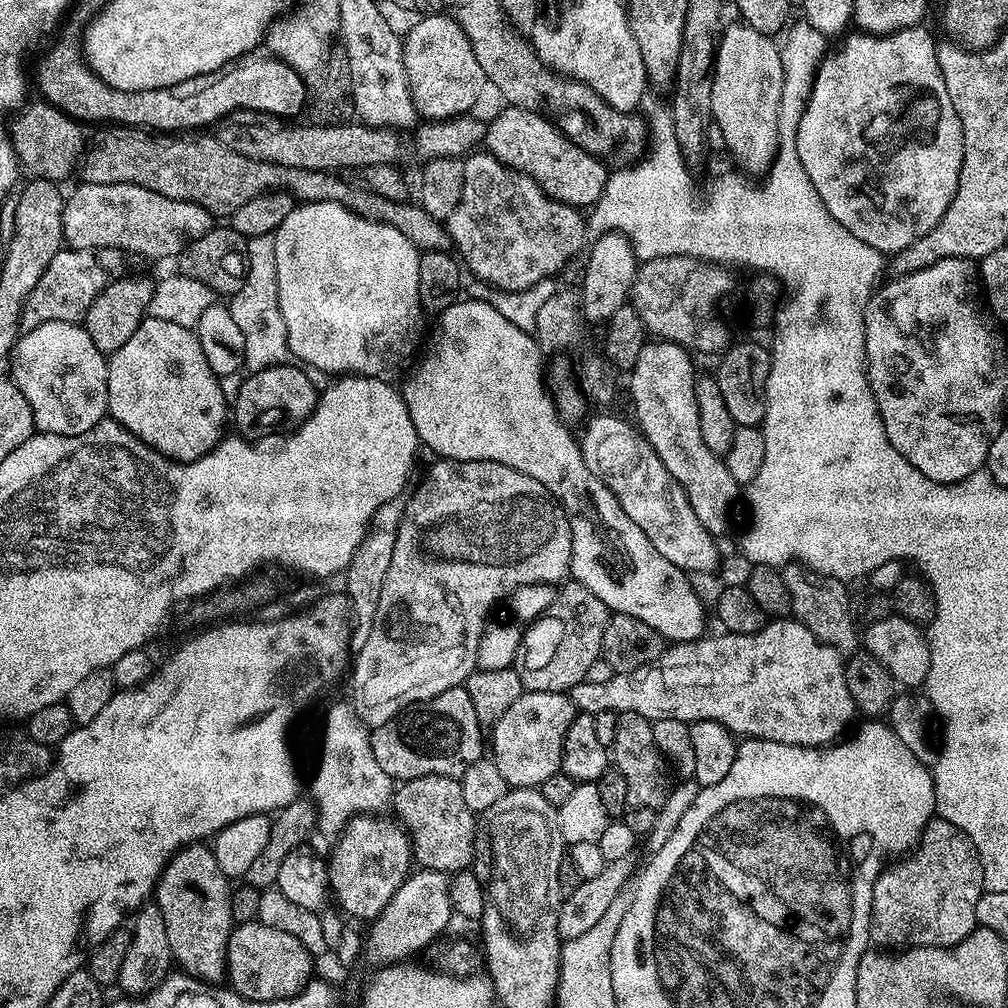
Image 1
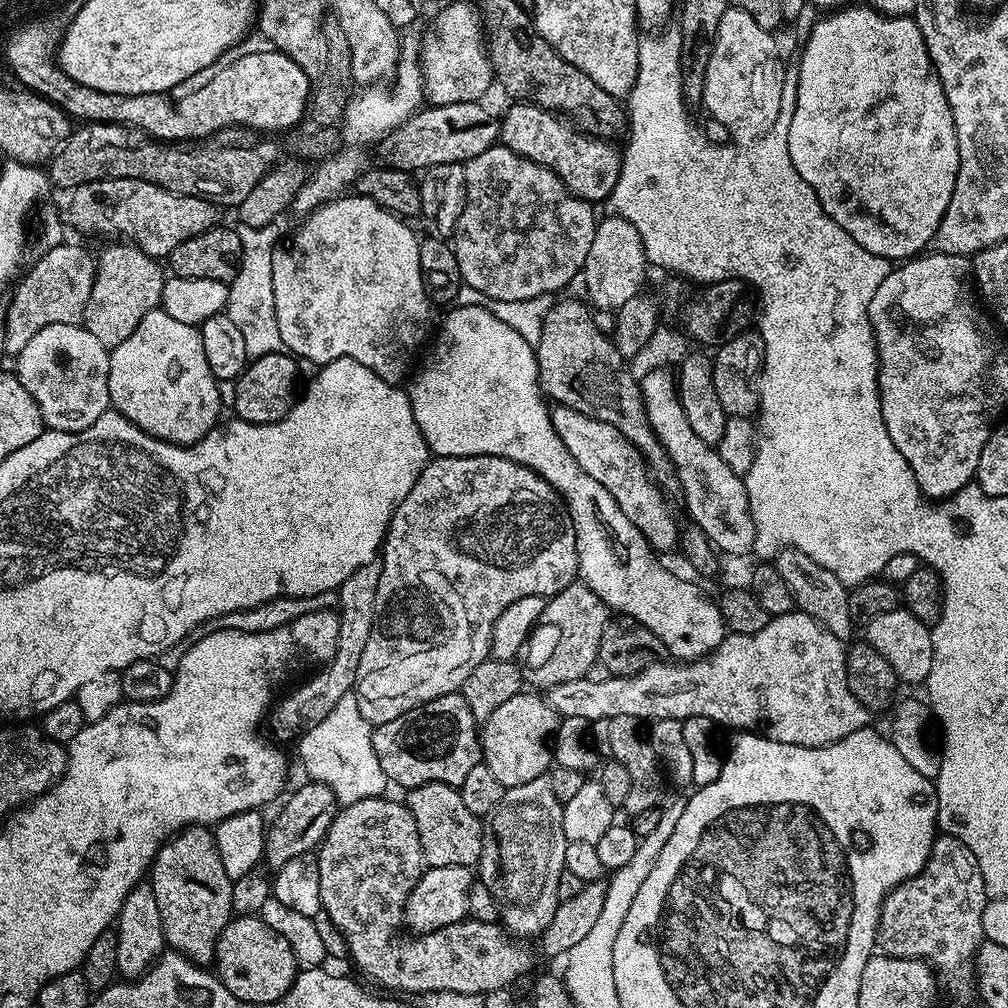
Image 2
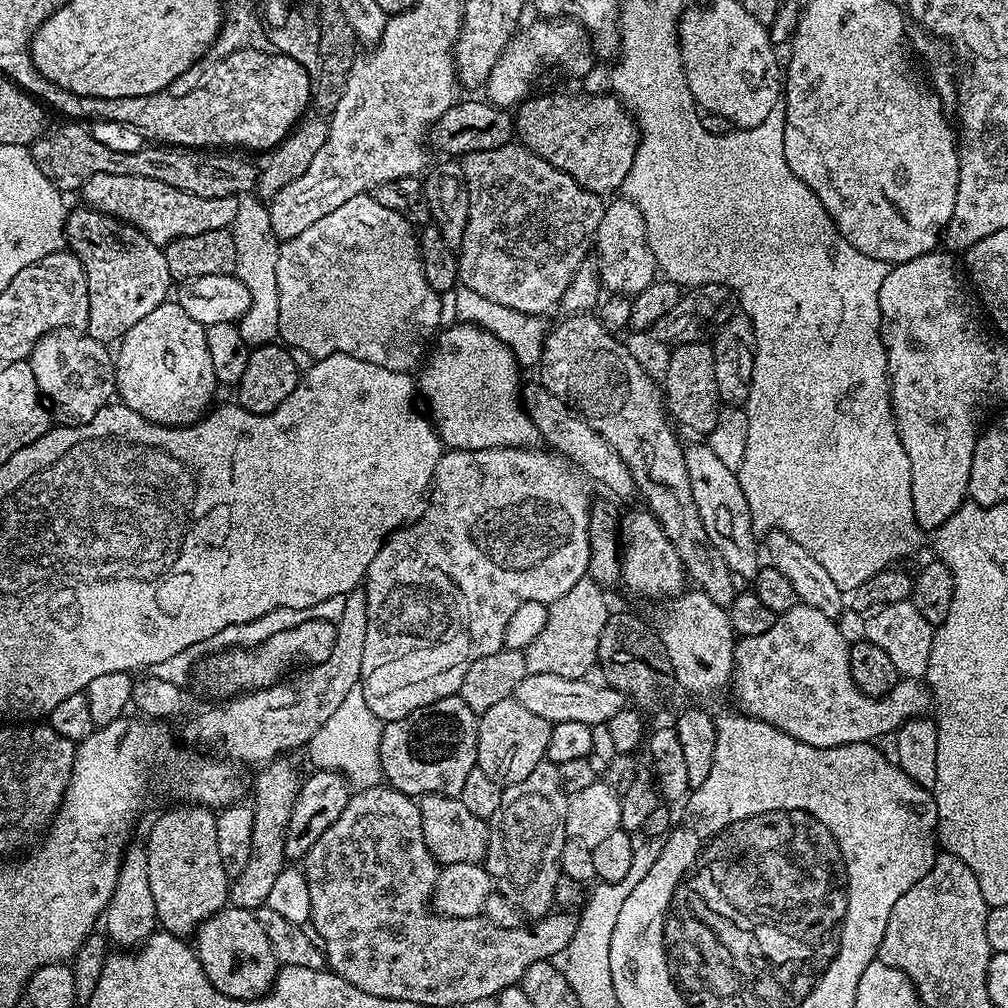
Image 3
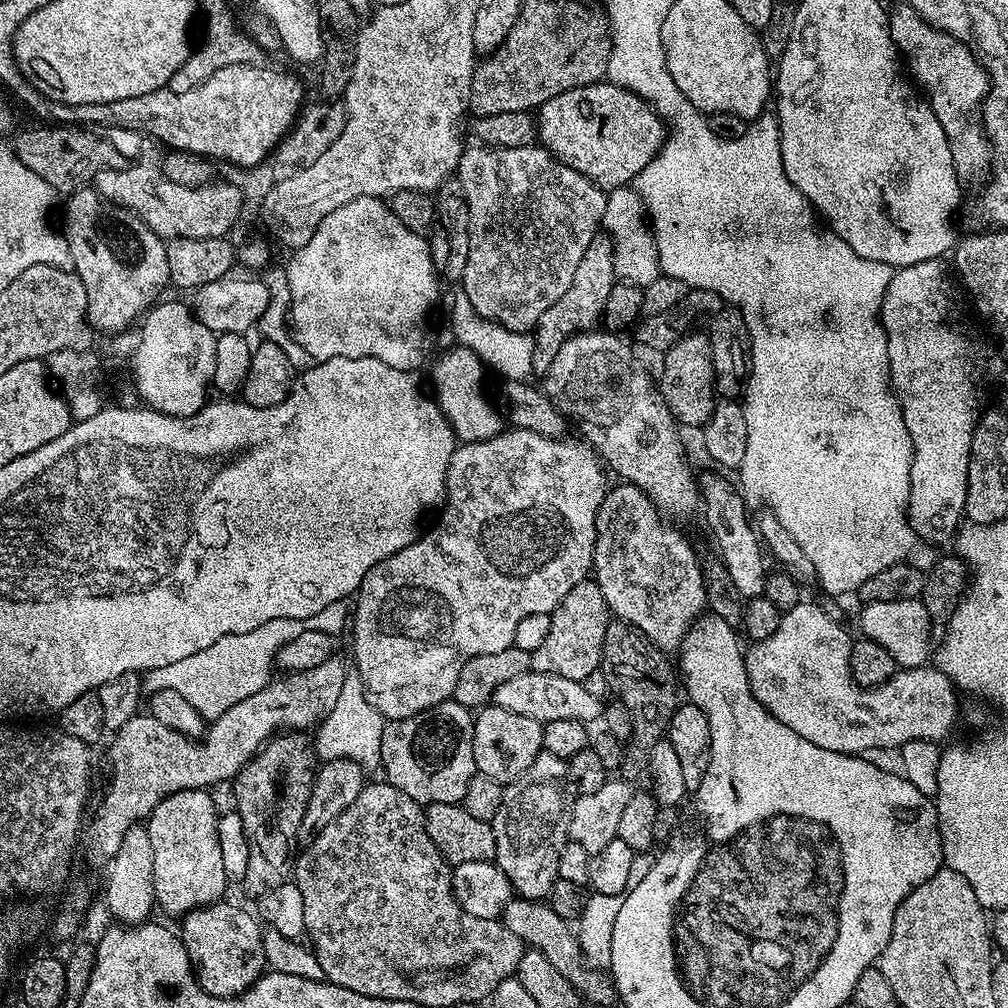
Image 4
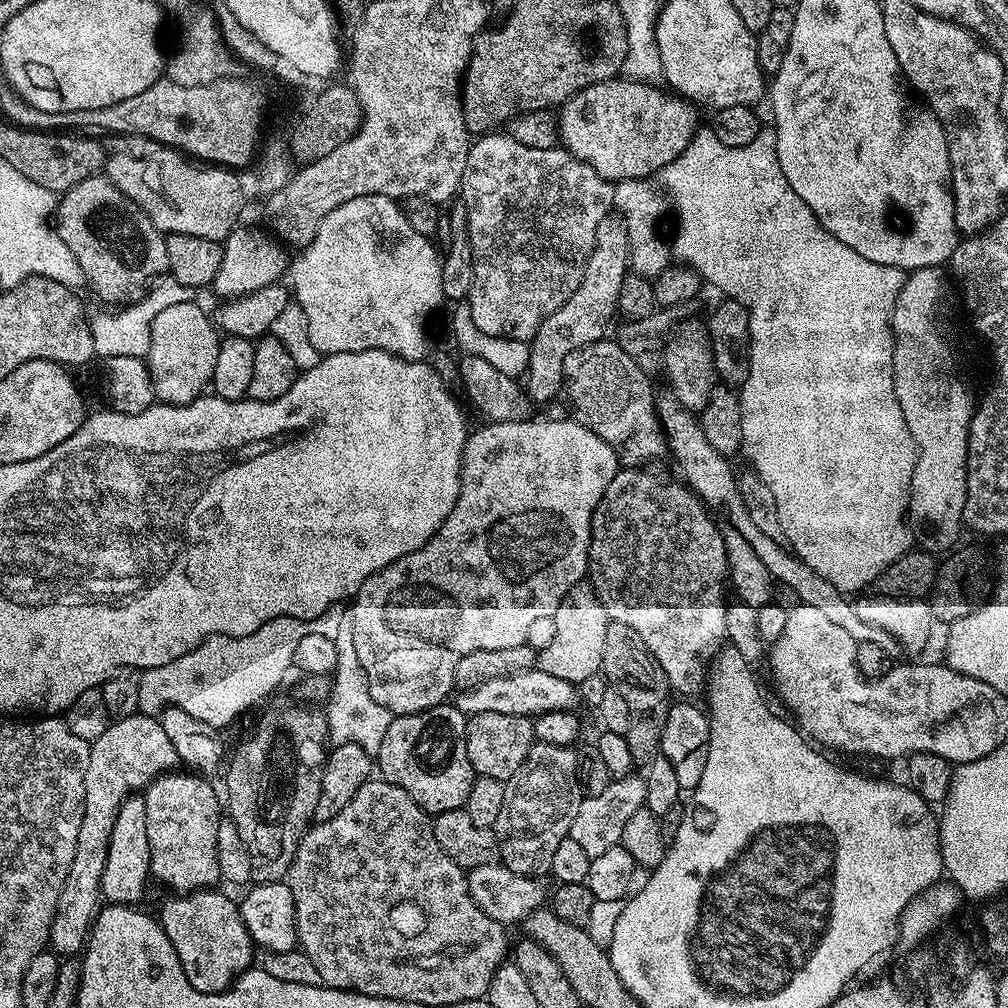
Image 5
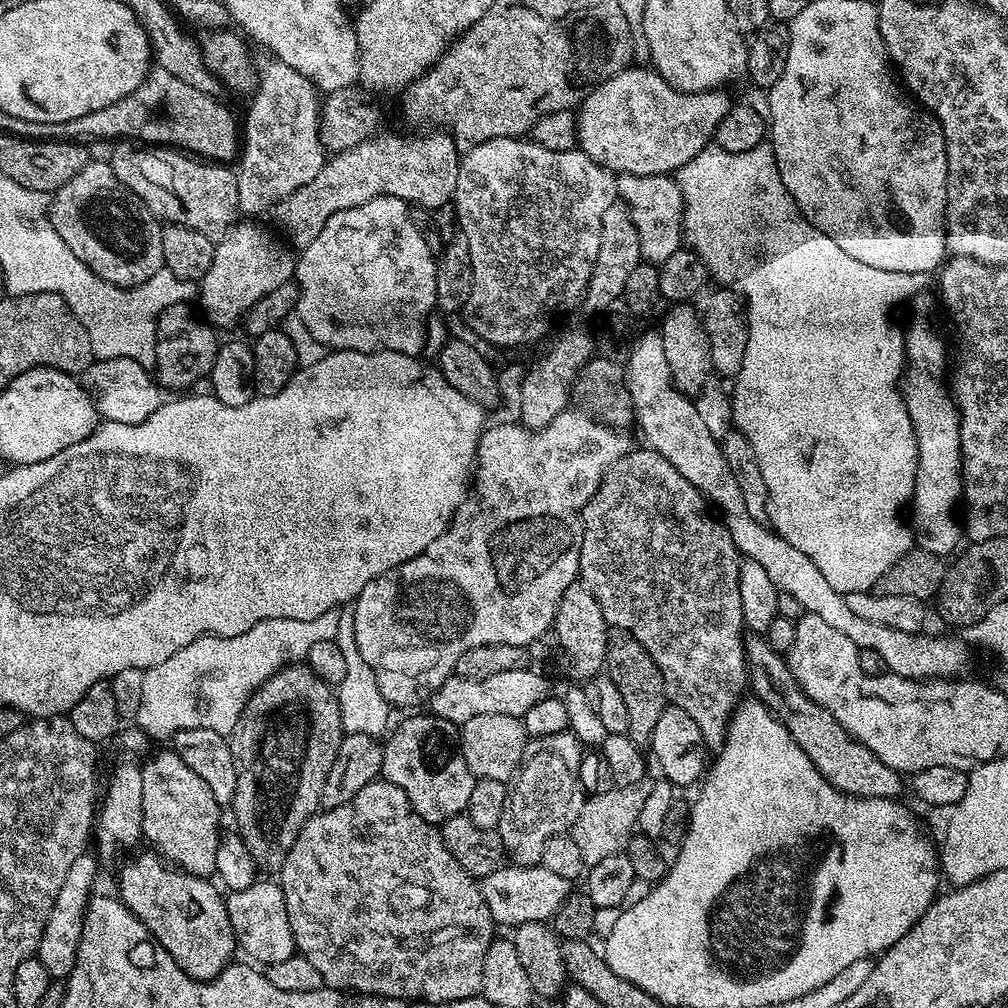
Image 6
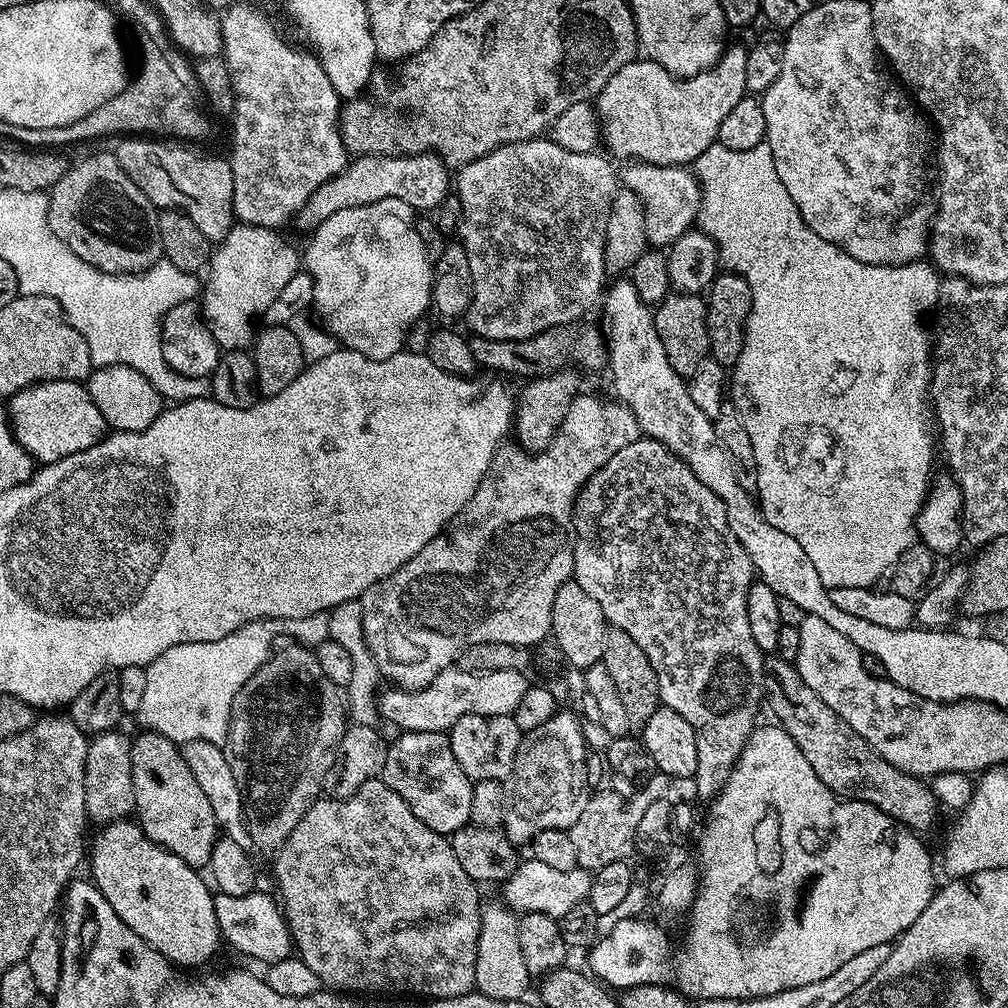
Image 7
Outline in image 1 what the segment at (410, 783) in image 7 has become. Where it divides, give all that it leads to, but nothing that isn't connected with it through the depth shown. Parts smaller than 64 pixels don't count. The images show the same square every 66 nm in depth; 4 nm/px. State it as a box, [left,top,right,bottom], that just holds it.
[371,687,486,782]

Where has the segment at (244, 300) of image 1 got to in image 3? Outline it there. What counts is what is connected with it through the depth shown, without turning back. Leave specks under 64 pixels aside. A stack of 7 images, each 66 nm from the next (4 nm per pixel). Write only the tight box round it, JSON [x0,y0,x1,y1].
[230,194,280,346]

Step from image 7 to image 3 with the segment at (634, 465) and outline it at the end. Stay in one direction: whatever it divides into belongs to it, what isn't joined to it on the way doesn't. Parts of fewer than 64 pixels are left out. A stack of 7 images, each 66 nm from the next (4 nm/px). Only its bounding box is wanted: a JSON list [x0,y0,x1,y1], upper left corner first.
[618,512,685,598]

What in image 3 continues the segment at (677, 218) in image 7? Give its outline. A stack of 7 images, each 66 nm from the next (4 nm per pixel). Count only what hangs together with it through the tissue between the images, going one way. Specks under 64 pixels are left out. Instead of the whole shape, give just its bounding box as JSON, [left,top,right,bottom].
[594,199,658,298]

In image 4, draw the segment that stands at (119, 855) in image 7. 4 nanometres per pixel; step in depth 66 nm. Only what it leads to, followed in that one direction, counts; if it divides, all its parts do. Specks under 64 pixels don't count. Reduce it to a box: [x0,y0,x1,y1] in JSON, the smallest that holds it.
[178,902,266,996]

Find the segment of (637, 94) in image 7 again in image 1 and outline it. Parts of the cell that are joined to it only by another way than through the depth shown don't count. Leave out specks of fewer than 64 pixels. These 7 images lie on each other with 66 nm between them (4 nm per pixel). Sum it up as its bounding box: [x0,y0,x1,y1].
[482,106,609,209]

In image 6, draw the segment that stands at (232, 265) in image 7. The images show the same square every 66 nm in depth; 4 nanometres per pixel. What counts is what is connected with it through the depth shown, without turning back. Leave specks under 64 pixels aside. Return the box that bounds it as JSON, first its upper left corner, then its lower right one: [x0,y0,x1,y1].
[198,220,296,328]

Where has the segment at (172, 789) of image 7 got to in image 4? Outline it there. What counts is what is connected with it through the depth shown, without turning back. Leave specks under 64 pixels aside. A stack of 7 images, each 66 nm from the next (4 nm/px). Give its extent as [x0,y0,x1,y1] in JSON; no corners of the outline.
[146,788,230,918]

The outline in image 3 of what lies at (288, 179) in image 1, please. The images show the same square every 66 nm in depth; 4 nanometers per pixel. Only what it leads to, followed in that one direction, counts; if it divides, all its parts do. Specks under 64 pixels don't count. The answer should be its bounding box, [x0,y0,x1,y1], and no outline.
[30,122,258,198]

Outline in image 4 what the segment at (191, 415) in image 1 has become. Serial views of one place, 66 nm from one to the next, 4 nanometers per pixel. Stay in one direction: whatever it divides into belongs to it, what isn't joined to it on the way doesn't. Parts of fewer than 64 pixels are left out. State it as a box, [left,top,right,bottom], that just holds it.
[130,300,217,416]

